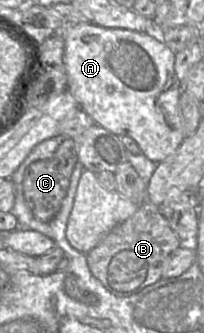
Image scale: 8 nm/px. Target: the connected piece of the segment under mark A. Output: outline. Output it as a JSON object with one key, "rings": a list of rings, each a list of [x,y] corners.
{"rings":[[[90,22],[66,25],[60,30],[64,39],[63,64],[68,91],[93,122],[118,136],[129,136],[149,160],[160,163],[173,154],[184,140],[179,97],[181,83],[175,71],[175,54],[162,40],[146,32],[105,28]]]}

